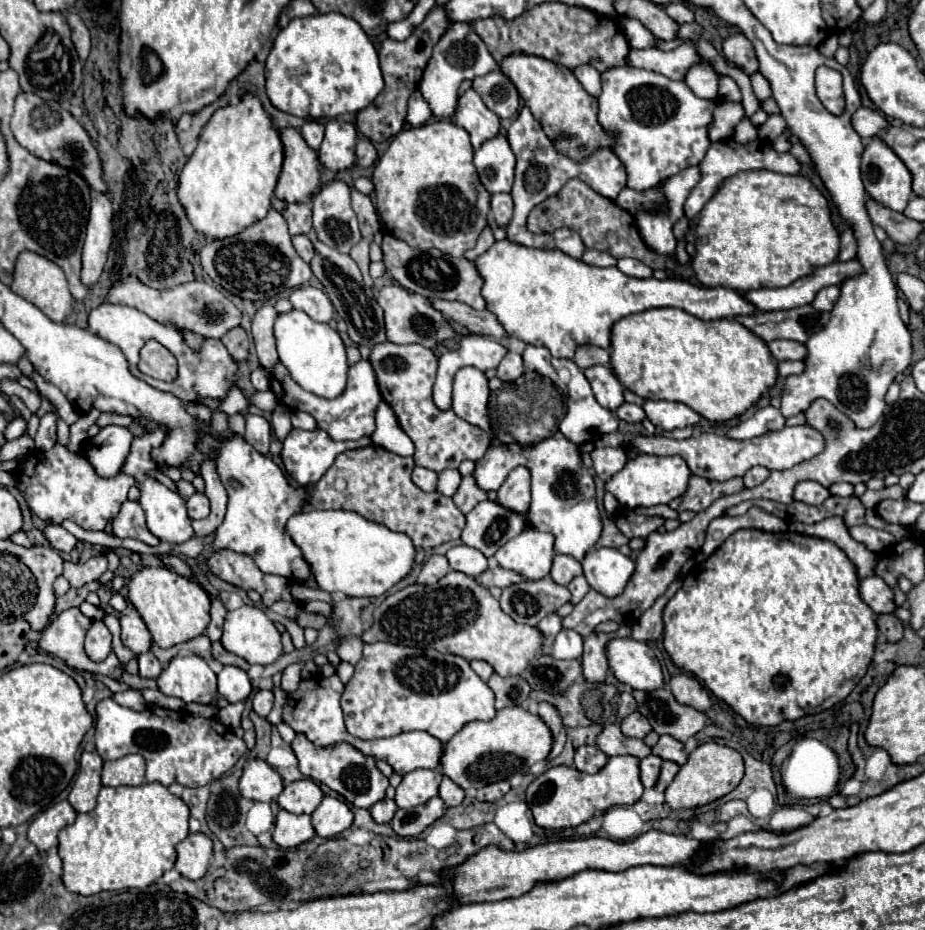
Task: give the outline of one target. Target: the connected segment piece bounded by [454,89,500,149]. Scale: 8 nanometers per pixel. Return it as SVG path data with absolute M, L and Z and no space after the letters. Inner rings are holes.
M468 89L460 99L454 113L454 123L464 127L472 137L472 147L478 149L484 141L500 133L500 117L492 113L474 89Z

